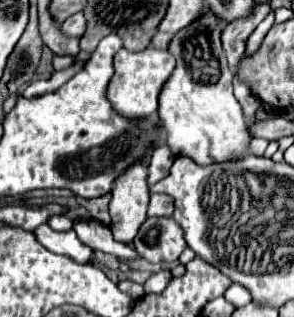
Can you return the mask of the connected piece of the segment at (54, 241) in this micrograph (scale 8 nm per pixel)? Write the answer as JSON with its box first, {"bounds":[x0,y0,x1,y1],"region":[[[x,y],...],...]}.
{"bounds":[36,224,92,262],"region":[[[42,224],[36,230],[36,238],[56,254],[64,254],[74,258],[76,262],[90,262],[92,248],[82,244],[73,229],[66,232],[54,232],[48,224]]]}

